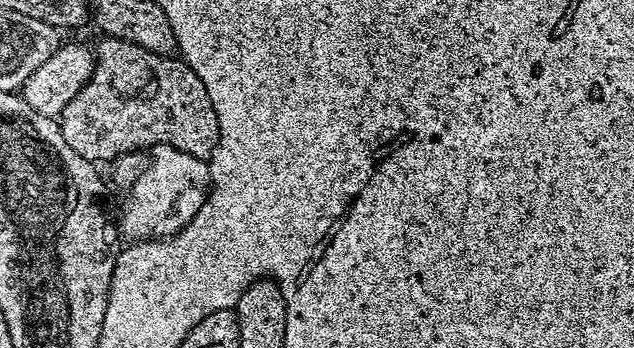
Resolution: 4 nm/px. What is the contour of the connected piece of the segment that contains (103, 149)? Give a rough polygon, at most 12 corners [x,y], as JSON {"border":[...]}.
{"border":[[101,41],[60,116],[91,161],[209,160],[216,109],[181,57]]}

